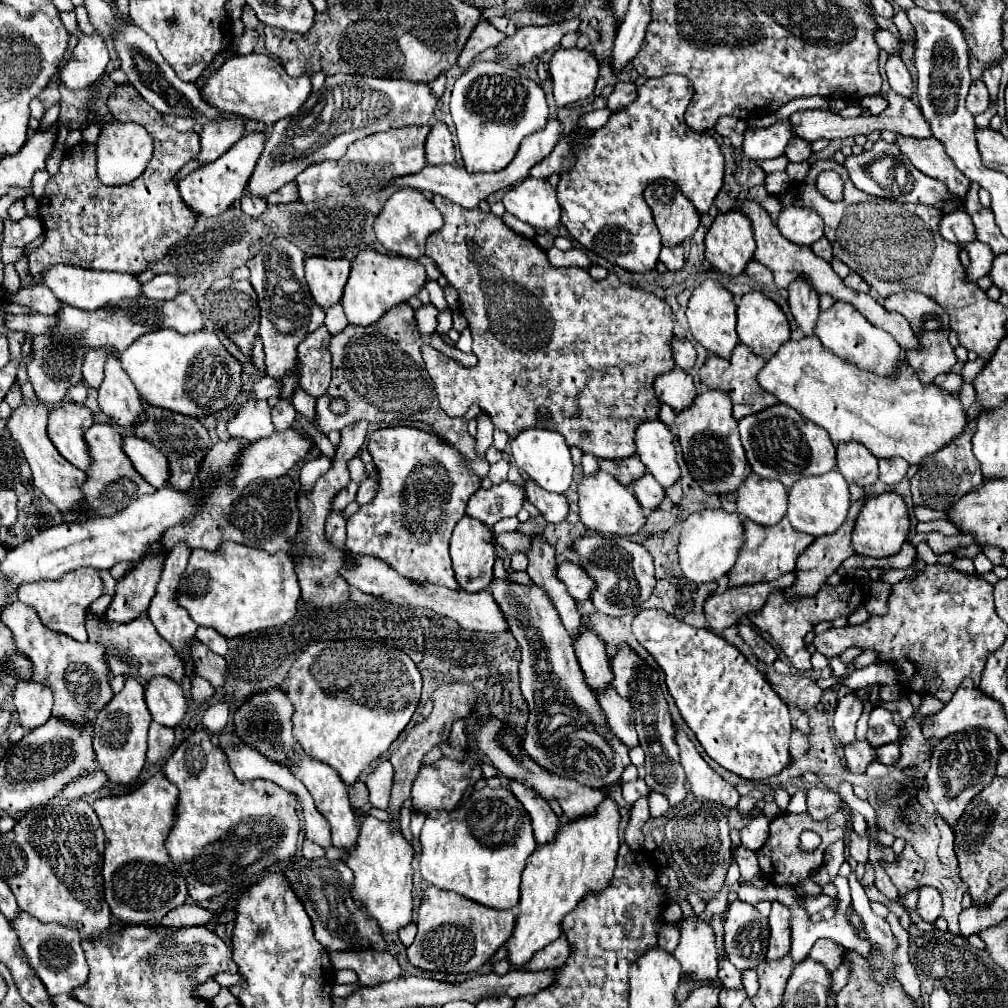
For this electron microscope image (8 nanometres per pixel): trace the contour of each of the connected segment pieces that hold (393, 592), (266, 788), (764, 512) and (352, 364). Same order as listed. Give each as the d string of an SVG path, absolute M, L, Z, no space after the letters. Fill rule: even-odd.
M359 555L359 567L355 571L343 571L347 575L347 581L371 595L383 595L391 603L399 605L411 605L411 607L423 607L431 609L439 615L445 615L449 619L455 619L463 629L469 631L481 631L481 633L503 633L507 631L507 623L503 623L503 615L499 615L499 607L495 607L495 601L491 599L489 591L479 593L467 593L467 591L453 591L447 587L437 587L433 583L415 583L403 575L399 575L395 569L391 569L385 561L377 557L363 557Z
M195 731L193 735L189 735L165 761L163 773L171 783L179 787L177 819L165 847L175 867L185 875L189 883L189 897L195 903L207 901L237 885L243 885L297 853L297 839L301 831L295 811L297 795L265 779L239 783L229 767L227 755L223 753L223 749L211 743L211 737L205 731Z
M751 473L737 491L737 513L759 525L779 523L787 513L783 483Z
M399 303L387 309L375 323L367 327L349 325L343 333L331 337L333 355L333 379L323 397L315 401L315 421L313 427L327 435L329 431L341 431L345 425L367 421L367 423L391 423L391 421L421 421L431 427L431 431L445 443L459 449L467 459L475 459L475 439L467 431L467 423L481 411L473 404L463 417L449 417L439 407L431 377L425 371L421 359L423 337L415 331L413 307L409 303ZM333 397L343 397L347 401L345 415L333 415L329 411L329 401Z

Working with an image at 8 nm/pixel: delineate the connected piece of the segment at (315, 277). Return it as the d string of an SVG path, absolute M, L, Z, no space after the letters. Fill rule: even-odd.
M305 259L305 279L309 293L321 309L341 303L343 287L349 277L347 259Z

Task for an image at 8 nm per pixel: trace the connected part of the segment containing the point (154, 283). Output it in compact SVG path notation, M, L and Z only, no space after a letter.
M155 275L149 283L143 285L143 291L147 297L151 299L159 299L159 301L169 301L175 299L177 295L181 295L179 289L179 281L175 275Z

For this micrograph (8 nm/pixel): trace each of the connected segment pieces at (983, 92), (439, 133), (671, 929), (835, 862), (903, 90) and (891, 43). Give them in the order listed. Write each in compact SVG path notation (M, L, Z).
M983 81L979 83L973 83L973 87L969 89L969 95L967 95L967 111L971 115L979 115L987 109L989 105L989 95L987 95L987 87Z
M435 121L431 127L427 141L425 141L425 159L431 165L443 165L443 163L453 163L453 139L451 131L443 121Z
M669 923L663 925L661 931L659 931L659 947L673 953L677 943L679 943L679 929L675 925L669 925Z
M843 839L841 841L835 841L835 845L829 845L827 851L825 851L825 869L827 869L827 873L829 873L831 879L837 877L839 867L845 861L843 851L845 851L845 841Z
M889 57L885 69L887 69L887 79L889 79L891 89L893 89L897 95L903 95L903 97L911 99L913 93L915 93L915 85L913 85L911 73L907 71L905 63L903 63L899 57Z
M881 29L875 33L875 41L879 41L879 47L887 53L887 55L901 55L901 41L897 37L893 37L889 31Z

